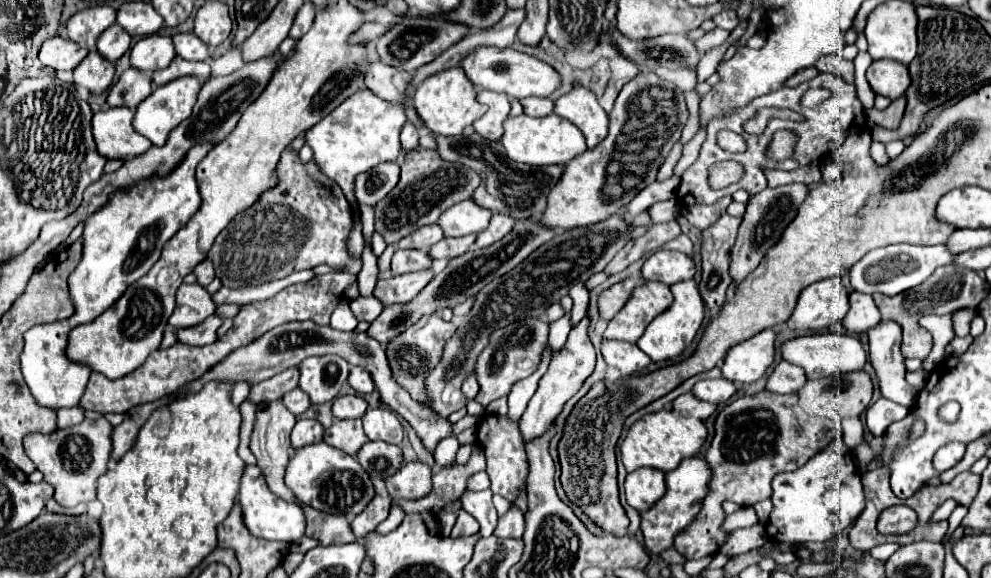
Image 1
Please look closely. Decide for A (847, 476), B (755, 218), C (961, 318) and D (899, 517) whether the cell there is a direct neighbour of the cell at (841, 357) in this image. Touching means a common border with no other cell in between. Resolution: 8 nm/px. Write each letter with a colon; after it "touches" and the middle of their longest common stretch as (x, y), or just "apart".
A: apart
B: apart
C: apart
D: apart

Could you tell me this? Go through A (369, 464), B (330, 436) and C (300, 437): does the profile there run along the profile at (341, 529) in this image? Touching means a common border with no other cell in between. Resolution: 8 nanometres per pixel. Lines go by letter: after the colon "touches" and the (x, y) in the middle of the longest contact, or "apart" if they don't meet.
A: apart
B: apart
C: apart

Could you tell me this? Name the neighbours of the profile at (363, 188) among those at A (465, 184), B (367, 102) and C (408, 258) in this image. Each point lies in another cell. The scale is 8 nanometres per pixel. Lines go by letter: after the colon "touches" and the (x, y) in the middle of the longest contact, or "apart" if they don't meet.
A: touches (395, 184)
B: touches (368, 171)
C: apart

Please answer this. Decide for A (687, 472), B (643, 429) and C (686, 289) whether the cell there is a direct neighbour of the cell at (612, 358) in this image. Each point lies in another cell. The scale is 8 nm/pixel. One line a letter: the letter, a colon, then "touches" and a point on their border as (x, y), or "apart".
A: apart
B: apart
C: touches (643, 352)

